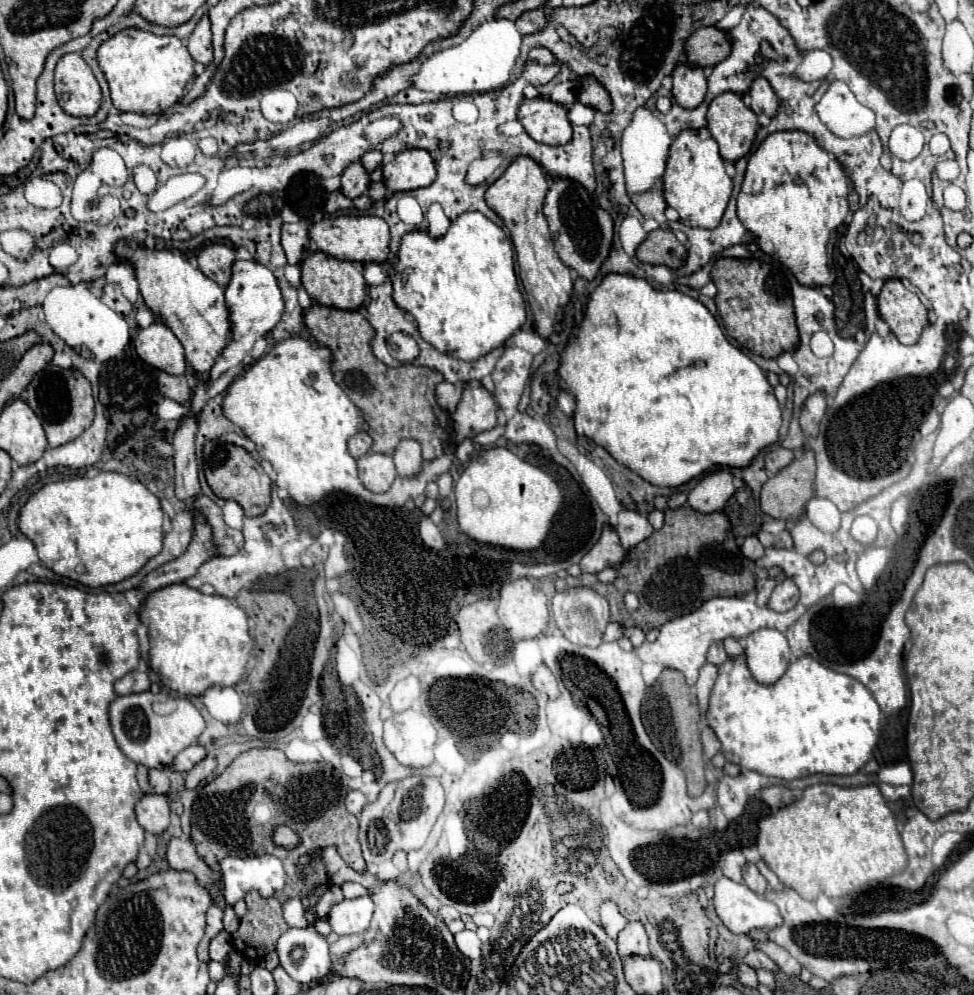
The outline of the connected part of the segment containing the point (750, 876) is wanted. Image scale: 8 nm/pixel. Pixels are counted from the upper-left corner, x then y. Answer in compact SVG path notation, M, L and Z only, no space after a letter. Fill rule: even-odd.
M746 863L742 867L742 877L744 877L744 883L758 895L764 895L766 889L768 889L768 881L760 875L760 871L756 869L754 863Z

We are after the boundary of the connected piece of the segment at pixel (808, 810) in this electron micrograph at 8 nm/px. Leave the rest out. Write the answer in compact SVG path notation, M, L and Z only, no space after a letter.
M818 783L818 785L810 785L802 791L802 797L798 801L794 801L792 805L786 805L782 809L778 809L774 815L768 815L768 817L762 817L758 821L758 839L756 839L756 847L762 855L762 859L768 863L768 867L778 875L778 879L786 885L786 887L792 887L796 893L800 893L802 897L806 897L808 901L814 901L814 897L824 891L828 897L844 897L848 895L850 891L858 889L860 885L868 883L868 881L876 881L876 879L884 879L884 877L890 877L890 875L896 875L900 873L904 867L906 867L906 851L904 851L904 845L902 845L902 839L900 839L900 833L896 829L896 815L906 815L905 804L899 802L897 805L897 811L892 811L891 806L884 801L884 797L880 795L878 787L876 785L860 785L860 787L838 787L838 785L832 785L832 783Z

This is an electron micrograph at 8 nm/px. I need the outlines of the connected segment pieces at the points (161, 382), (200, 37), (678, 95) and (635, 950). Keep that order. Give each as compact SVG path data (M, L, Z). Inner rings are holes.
M160 373L158 375L158 391L172 401L178 403L186 403L190 401L190 383L186 379L186 375L170 375L170 373Z
M202 15L198 25L186 39L186 47L194 57L194 61L200 61L204 65L212 61L212 35L210 35L210 21L206 15Z
M688 61L678 63L674 67L672 81L672 95L678 105L692 109L702 103L706 95L706 71L702 65L694 65Z
M628 921L626 927L620 931L618 935L618 953L620 957L626 955L650 955L650 947L648 947L648 937L646 937L646 929L640 921Z

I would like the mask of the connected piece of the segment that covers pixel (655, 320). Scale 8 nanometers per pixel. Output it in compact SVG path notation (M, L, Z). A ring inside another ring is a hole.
M608 273L600 281L600 285L590 293L586 313L582 321L572 329L570 339L560 353L560 367L558 375L566 385L566 391L576 399L576 409L572 415L574 427L578 435L584 435L592 439L596 445L604 447L612 457L616 457L618 463L626 465L630 471L638 473L644 481L660 487L678 487L682 483L688 483L690 479L698 477L706 469L714 465L726 465L726 467L746 467L760 449L772 445L778 439L778 429L782 423L780 410L784 405L778 405L774 397L774 389L770 387L766 373L738 347L732 347L726 335L722 333L718 321L712 317L712 313L694 297L684 295L676 289L656 289L646 279L634 277L628 273Z

